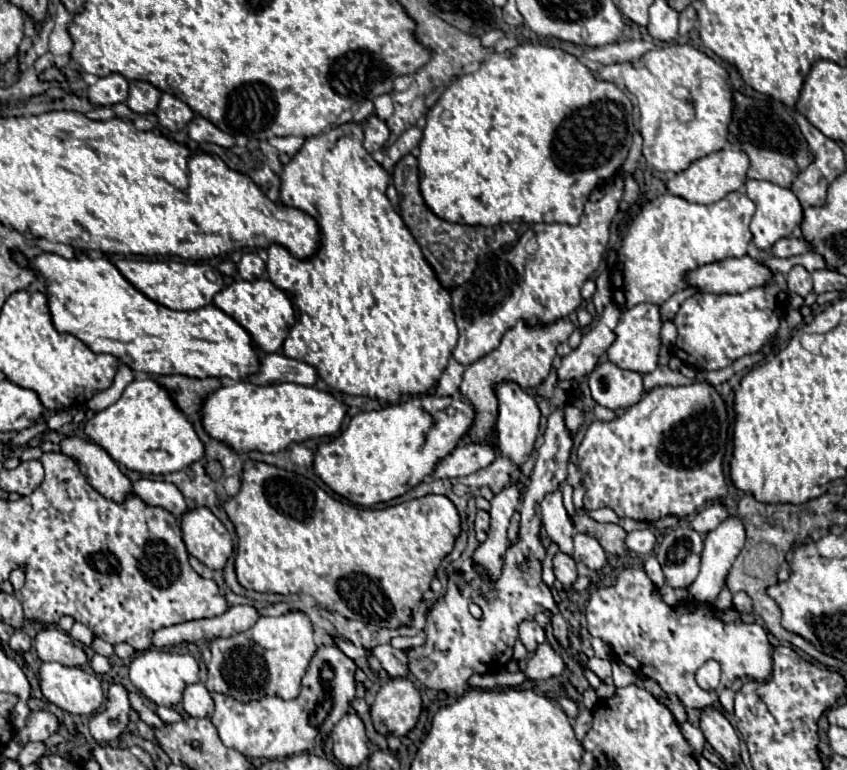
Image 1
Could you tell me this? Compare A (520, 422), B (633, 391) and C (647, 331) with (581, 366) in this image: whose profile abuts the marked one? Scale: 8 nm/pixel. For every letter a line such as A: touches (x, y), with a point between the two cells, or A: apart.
A: apart
B: touches (594, 368)
C: touches (615, 332)

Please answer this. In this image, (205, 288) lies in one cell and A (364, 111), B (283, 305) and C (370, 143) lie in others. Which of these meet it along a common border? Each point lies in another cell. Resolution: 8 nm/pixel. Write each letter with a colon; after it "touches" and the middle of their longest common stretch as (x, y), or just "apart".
A: apart
B: touches (218, 292)
C: apart

